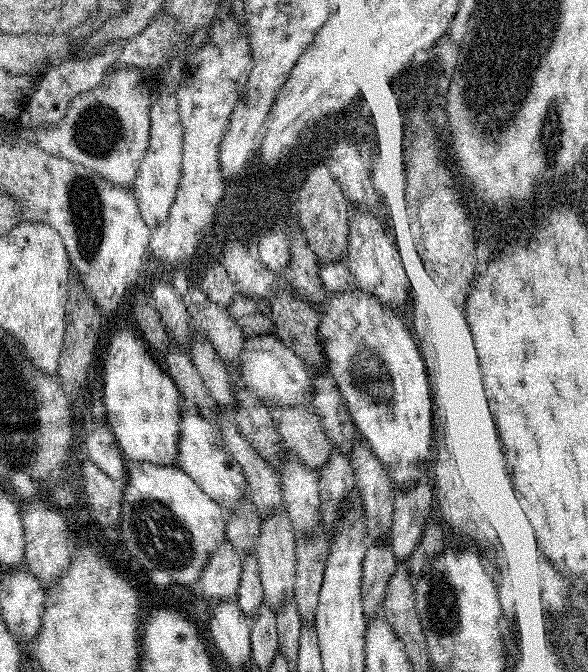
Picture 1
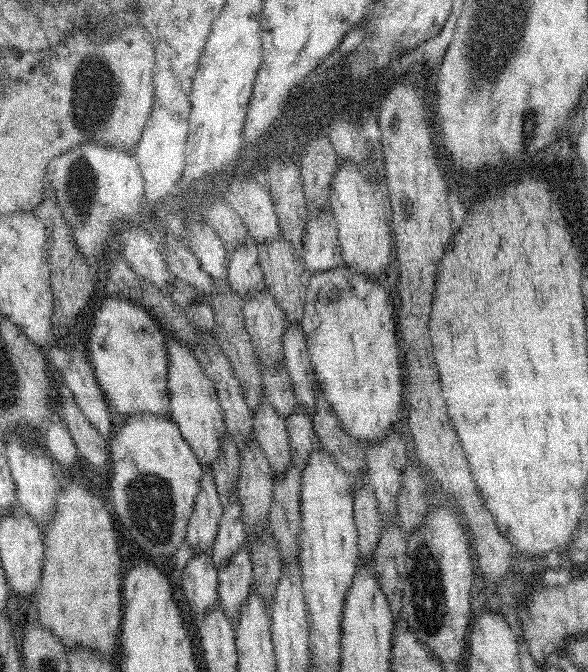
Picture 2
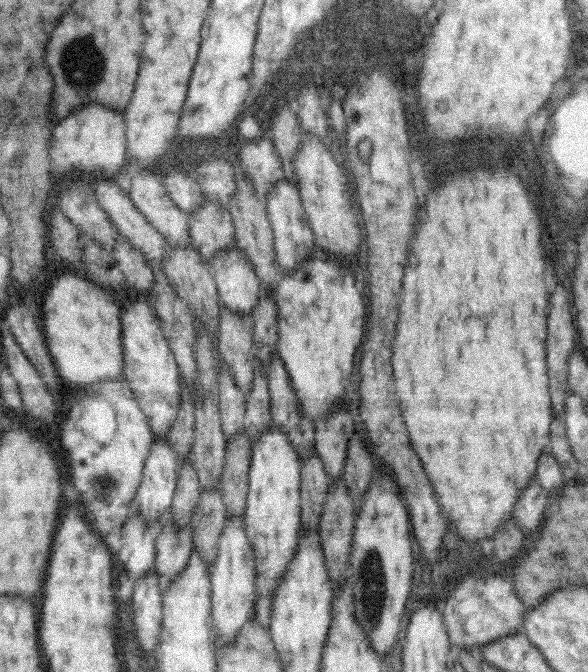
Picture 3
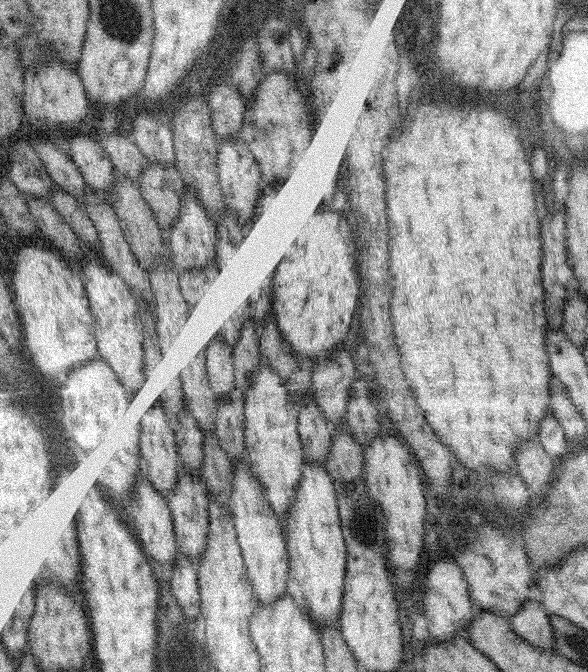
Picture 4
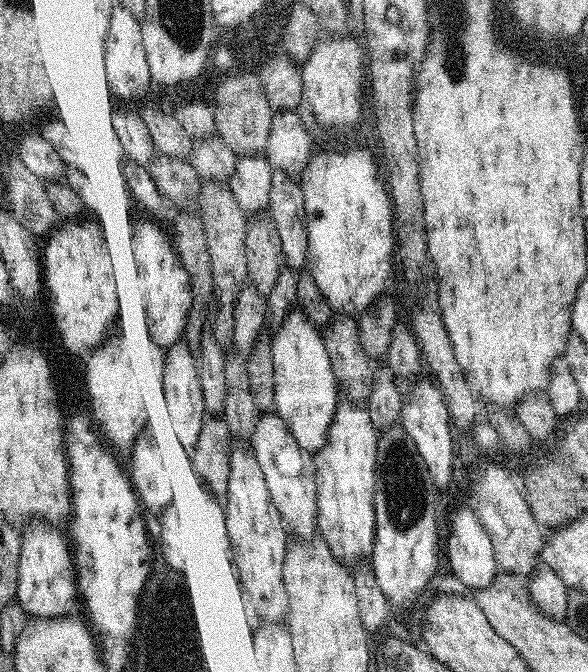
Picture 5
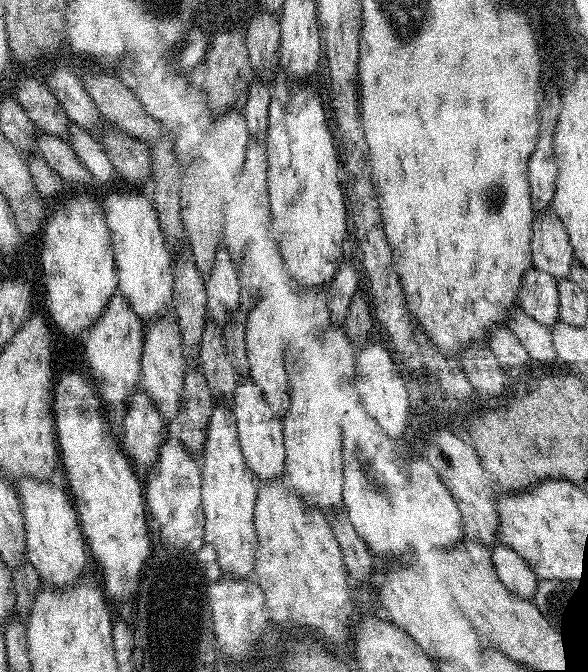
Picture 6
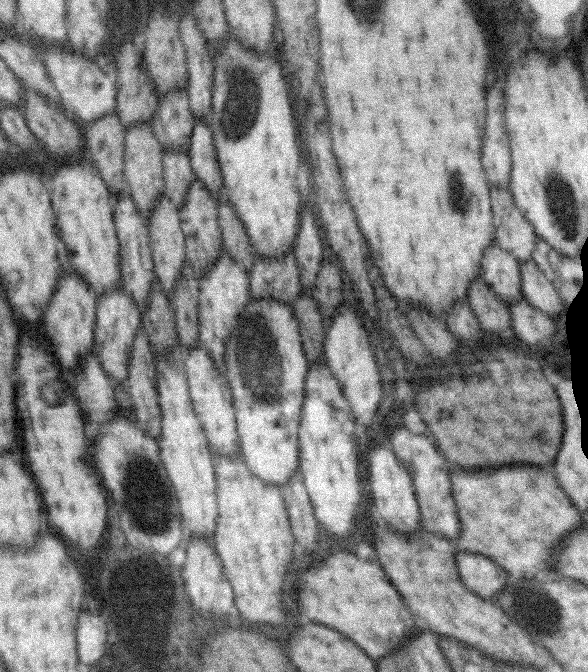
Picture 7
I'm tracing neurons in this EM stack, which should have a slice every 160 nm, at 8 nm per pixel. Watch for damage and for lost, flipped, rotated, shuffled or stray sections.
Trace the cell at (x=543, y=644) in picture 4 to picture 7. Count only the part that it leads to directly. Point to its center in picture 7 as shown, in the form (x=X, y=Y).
(x=481, y=575)

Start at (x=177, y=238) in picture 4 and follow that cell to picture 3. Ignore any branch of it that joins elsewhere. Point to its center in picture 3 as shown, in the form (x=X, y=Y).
(x=239, y=288)

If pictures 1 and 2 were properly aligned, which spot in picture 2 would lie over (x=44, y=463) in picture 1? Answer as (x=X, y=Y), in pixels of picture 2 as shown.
(x=45, y=439)

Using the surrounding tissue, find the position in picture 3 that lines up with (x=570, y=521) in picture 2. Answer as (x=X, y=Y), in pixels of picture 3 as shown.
(x=513, y=550)

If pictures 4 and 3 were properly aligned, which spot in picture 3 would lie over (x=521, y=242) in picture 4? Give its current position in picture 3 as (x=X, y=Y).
(x=518, y=258)

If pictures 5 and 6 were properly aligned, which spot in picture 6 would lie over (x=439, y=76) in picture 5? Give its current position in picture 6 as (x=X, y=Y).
(x=393, y=69)

